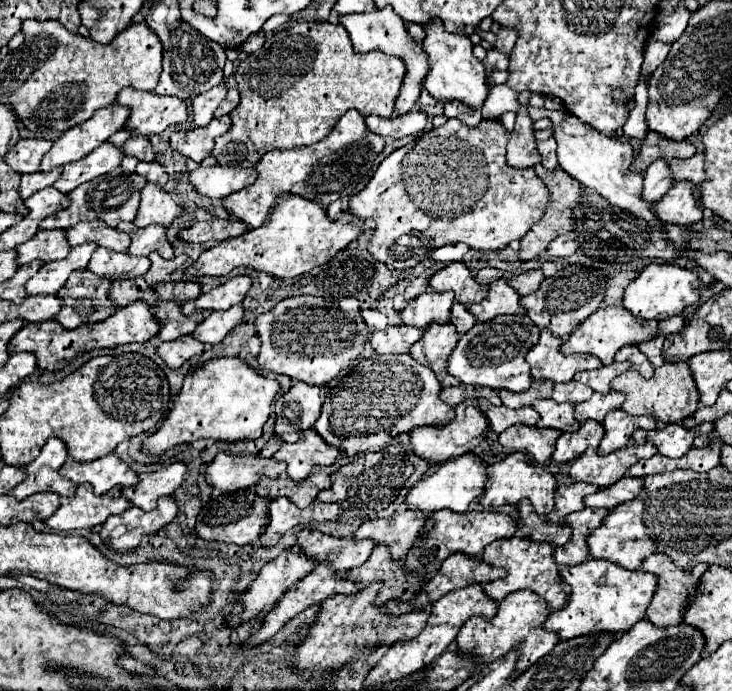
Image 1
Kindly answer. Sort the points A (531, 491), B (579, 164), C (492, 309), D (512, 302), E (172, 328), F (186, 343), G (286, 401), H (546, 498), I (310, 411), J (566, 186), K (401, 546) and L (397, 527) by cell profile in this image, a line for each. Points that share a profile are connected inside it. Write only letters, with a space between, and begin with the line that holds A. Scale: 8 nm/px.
A H
B
C D
E
F
G I
J
K L

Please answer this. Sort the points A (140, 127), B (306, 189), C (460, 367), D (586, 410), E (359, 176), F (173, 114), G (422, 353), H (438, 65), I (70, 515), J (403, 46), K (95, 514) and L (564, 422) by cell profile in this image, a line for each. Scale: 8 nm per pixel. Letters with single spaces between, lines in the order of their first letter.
A F
B E
C
D
G
H
I K
J
L

